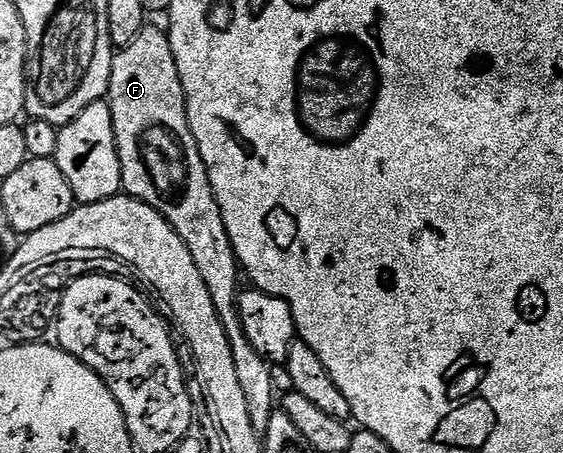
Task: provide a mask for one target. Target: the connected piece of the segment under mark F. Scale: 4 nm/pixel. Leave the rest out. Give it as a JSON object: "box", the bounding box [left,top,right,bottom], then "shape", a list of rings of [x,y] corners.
{"box":[109,25,276,437],"shape":[[[148,25],[130,47],[115,54],[114,60],[118,62],[118,67],[112,65],[110,84],[114,86],[114,99],[109,104],[112,121],[118,119],[118,128],[114,132],[122,170],[122,191],[131,199],[152,205],[152,209],[159,211],[170,222],[184,245],[188,245],[196,261],[196,269],[200,269],[200,277],[204,277],[204,285],[208,285],[208,293],[212,293],[212,305],[216,305],[216,313],[228,333],[228,345],[232,345],[232,362],[236,364],[236,378],[240,381],[240,390],[244,392],[244,401],[248,401],[248,417],[252,421],[252,429],[259,437],[264,437],[276,410],[274,375],[270,372],[273,370],[266,358],[252,349],[252,341],[248,341],[238,316],[240,264],[234,255],[234,246],[228,237],[228,229],[224,225],[224,217],[220,213],[220,205],[214,196],[206,166],[200,157],[200,149],[186,120],[186,94],[184,89],[178,91],[180,73],[170,48],[170,36],[165,30],[157,31],[154,25]]]}

